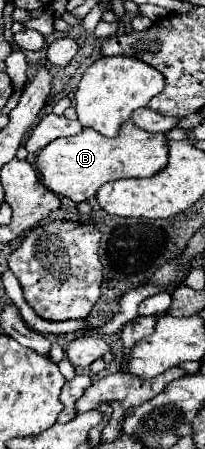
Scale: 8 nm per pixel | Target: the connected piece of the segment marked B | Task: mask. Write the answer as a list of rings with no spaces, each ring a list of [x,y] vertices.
[[[126,122],[122,124],[120,132],[116,138],[106,138],[100,132],[92,130],[92,128],[84,128],[78,136],[70,136],[70,138],[58,138],[52,144],[48,144],[36,158],[38,170],[42,174],[42,178],[46,178],[46,188],[50,188],[56,194],[62,194],[70,200],[84,202],[88,198],[92,198],[100,186],[104,186],[106,182],[112,180],[120,180],[120,178],[150,178],[156,172],[164,170],[168,166],[168,138],[164,132],[146,132],[142,128],[138,128],[134,122]]]

